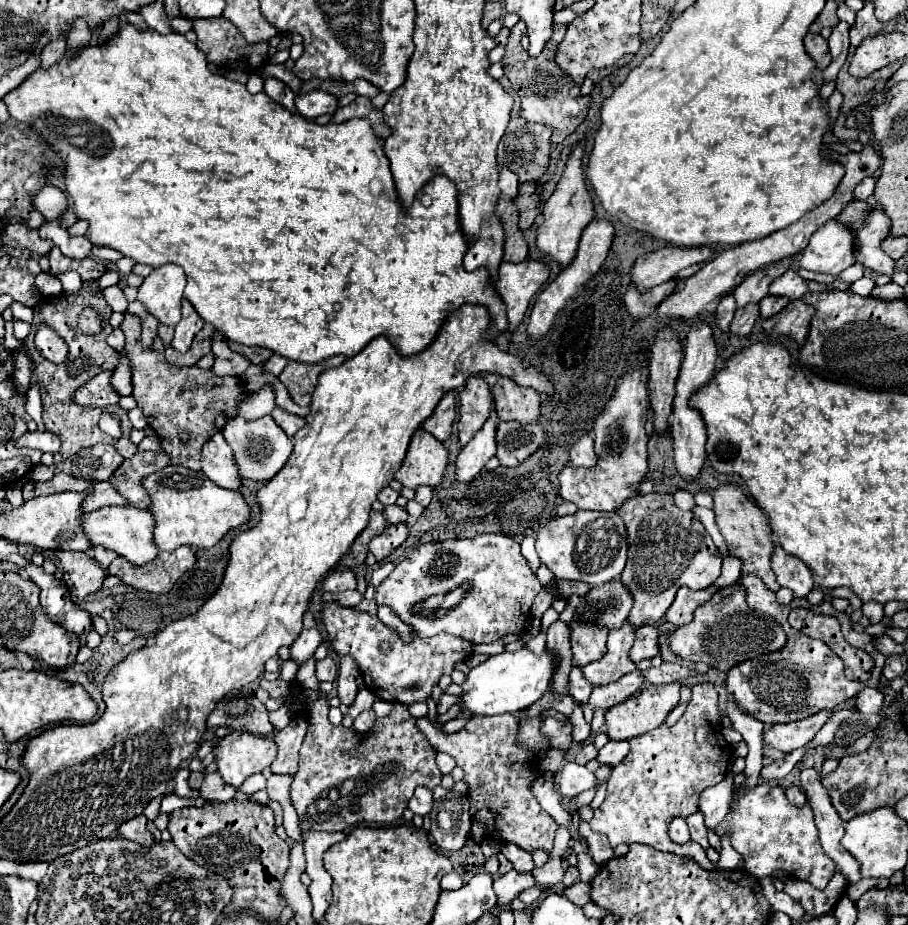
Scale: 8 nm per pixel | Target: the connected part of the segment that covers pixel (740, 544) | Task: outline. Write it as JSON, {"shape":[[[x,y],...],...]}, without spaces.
{"shape":[[[729,483],[729,485],[721,485],[713,491],[713,499],[715,499],[715,517],[717,517],[717,525],[729,545],[729,553],[739,557],[743,567],[741,567],[741,573],[743,575],[757,575],[771,591],[777,591],[779,589],[779,583],[775,581],[775,573],[771,569],[771,553],[775,549],[775,543],[773,543],[773,533],[771,533],[771,527],[769,527],[769,521],[767,521],[767,515],[763,511],[759,511],[757,503],[747,497],[743,493],[743,489],[735,483]]]}

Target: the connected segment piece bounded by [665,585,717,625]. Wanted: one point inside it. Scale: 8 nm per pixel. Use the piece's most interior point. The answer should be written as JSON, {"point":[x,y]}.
{"point":[681,612]}

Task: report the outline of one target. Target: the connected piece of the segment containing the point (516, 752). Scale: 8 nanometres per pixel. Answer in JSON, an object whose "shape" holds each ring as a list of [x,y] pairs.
{"shape":[[[495,715],[491,719],[469,719],[457,733],[445,733],[439,725],[433,725],[427,717],[417,719],[417,727],[429,739],[437,751],[449,753],[457,765],[465,771],[467,797],[471,803],[471,817],[485,825],[489,839],[515,843],[519,849],[533,853],[537,849],[551,851],[555,841],[557,823],[537,803],[531,783],[541,775],[537,769],[537,757],[531,749],[517,743],[519,723],[515,715]]]}

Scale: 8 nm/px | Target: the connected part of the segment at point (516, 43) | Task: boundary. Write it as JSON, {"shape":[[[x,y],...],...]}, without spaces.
{"shape":[[[519,21],[513,29],[511,29],[511,37],[509,43],[505,47],[505,57],[503,57],[503,69],[505,69],[505,77],[511,81],[511,89],[519,95],[521,99],[521,111],[519,115],[527,121],[533,123],[543,123],[543,125],[551,125],[553,129],[557,129],[551,137],[551,141],[557,145],[561,143],[565,137],[569,137],[587,117],[587,109],[589,109],[589,97],[583,97],[579,93],[579,85],[569,77],[563,75],[563,71],[559,71],[559,65],[555,63],[555,51],[559,49],[559,43],[563,41],[563,35],[567,31],[567,25],[555,25],[555,33],[549,39],[547,47],[543,49],[543,53],[539,57],[529,57],[529,53],[521,47],[521,37],[525,33],[525,23]]]}

